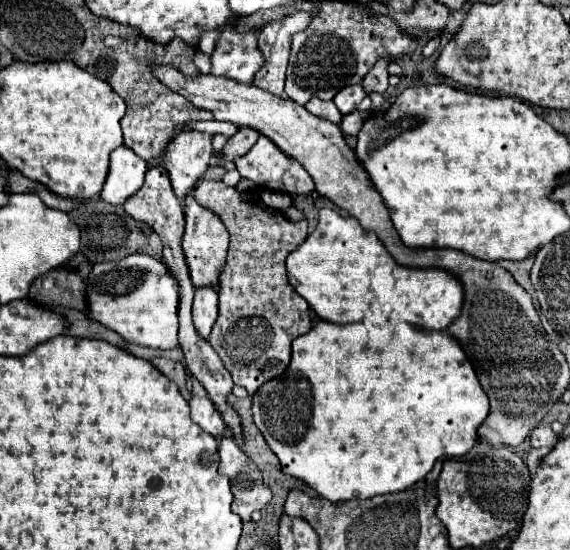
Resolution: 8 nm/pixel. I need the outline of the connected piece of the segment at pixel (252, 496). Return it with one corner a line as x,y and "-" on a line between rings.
233,437
221,439
219,457
219,469
229,477
231,491
235,495
231,509
243,521
251,521
251,513
263,509
271,501
271,491
263,485
257,465
239,449

